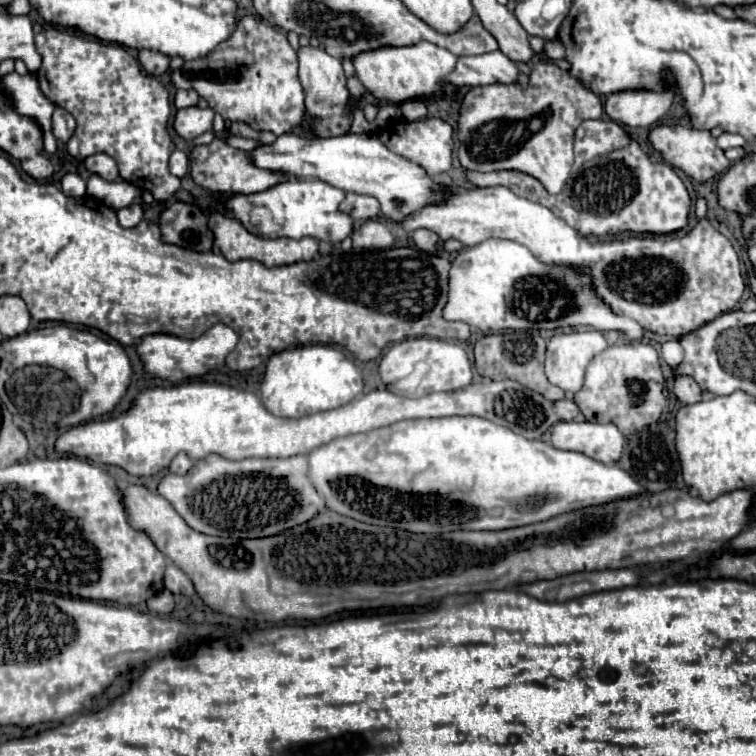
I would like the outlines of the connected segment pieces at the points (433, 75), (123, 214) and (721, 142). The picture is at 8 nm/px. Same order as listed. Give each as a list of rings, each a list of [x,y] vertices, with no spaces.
[[[420,41],[416,45],[408,47],[380,47],[372,51],[362,51],[352,57],[354,69],[362,85],[378,99],[384,101],[396,101],[402,103],[406,99],[414,97],[430,97],[438,91],[438,83],[442,77],[446,77],[454,65],[456,55],[452,55],[448,49],[442,49],[438,45],[432,45],[428,41]]]
[[[140,203],[118,209],[116,213],[118,213],[118,221],[122,227],[136,227],[142,221],[142,205]]]
[[[722,133],[718,139],[716,139],[716,143],[718,143],[718,147],[720,149],[730,149],[730,147],[742,147],[746,141],[744,141],[744,137],[740,137],[740,135],[732,135],[732,133]]]

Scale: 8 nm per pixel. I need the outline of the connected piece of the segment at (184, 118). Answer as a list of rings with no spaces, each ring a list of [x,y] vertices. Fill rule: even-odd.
[[[186,107],[176,113],[174,129],[180,137],[184,137],[186,141],[192,141],[194,137],[210,131],[212,121],[214,121],[214,111],[210,107],[206,107],[206,109]]]

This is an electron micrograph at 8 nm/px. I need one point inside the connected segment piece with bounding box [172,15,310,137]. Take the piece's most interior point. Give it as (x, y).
(252, 77)

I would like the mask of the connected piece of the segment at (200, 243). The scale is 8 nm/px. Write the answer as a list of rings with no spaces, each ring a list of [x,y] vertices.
[[[174,203],[160,215],[162,239],[166,243],[192,249],[210,251],[214,245],[212,231],[206,225],[206,217],[192,205]]]

